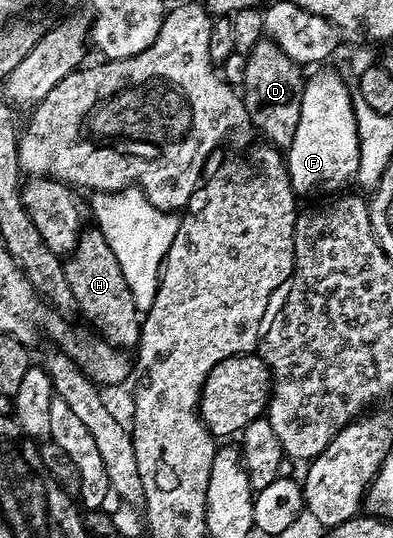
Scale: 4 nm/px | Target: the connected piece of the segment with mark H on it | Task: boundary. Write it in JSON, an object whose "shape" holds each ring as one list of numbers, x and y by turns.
{"shape":[[98,229,84,230,71,254,63,259,63,268,65,269,65,281,69,281,69,289,75,298,75,307,103,334,100,335,102,342,110,343,111,346,120,349,134,348,139,342,141,312,134,303,133,293,130,292,124,274,121,273,121,265,118,264,117,256,106,244,106,239,102,233]]}

